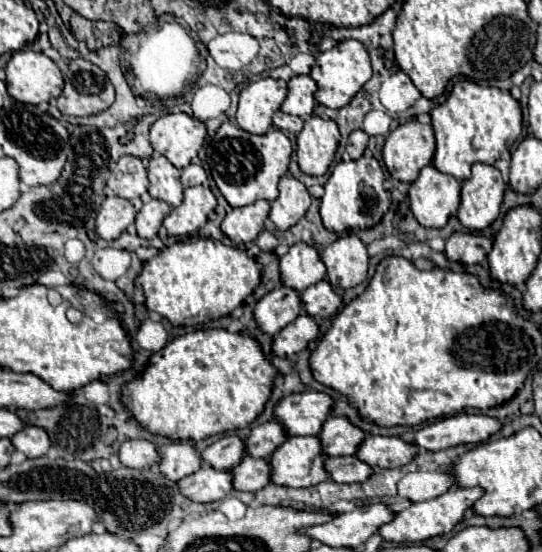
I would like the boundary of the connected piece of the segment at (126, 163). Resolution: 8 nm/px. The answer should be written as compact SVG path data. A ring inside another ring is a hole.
M123 156L119 158L115 170L111 172L111 178L107 186L121 198L137 198L143 192L147 192L149 180L147 180L147 170L143 162L135 156Z

